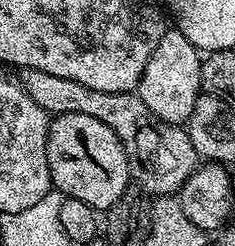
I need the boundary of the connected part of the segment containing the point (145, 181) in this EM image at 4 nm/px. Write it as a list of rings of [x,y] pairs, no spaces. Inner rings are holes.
[[[25,69],[20,82],[26,92],[53,117],[64,113],[88,113],[96,121],[104,121],[112,133],[124,145],[124,153],[130,158],[132,179],[143,191],[154,197],[170,197],[181,191],[184,181],[200,165],[200,160],[185,126],[162,123],[134,91],[124,93],[100,93],[100,89],[88,89],[80,81],[68,81],[68,77],[55,77],[40,69]]]

